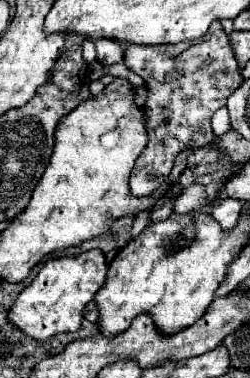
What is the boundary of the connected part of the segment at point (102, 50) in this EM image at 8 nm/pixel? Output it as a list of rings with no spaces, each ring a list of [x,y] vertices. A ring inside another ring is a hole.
[[[99,39],[97,47],[97,61],[103,65],[113,65],[123,61],[123,47],[121,43],[111,43],[111,39]]]

